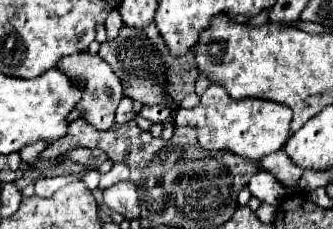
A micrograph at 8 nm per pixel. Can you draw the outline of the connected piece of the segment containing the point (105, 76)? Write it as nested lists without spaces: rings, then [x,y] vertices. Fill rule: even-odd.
[[[83,51],[83,53],[73,53],[67,57],[61,57],[59,65],[55,65],[55,69],[63,69],[63,73],[67,73],[67,77],[75,77],[75,81],[83,81],[83,101],[79,101],[79,105],[75,105],[75,109],[81,111],[83,119],[89,121],[89,125],[93,125],[97,129],[109,129],[115,123],[115,111],[117,111],[119,101],[123,99],[121,81],[111,71],[111,67],[99,55],[91,55],[91,53]]]

